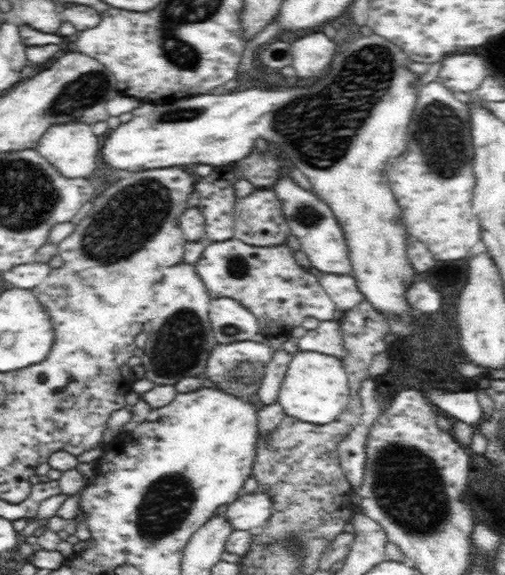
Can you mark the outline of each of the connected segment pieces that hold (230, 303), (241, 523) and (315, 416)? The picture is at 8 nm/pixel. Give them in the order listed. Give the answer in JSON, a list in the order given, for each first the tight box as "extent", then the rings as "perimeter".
[{"extent":[209,298,260,344],"perimeter":[[[215,298],[209,310],[211,328],[220,344],[252,341],[260,332],[260,320],[235,298]]]},{"extent":[224,490,273,531],"perimeter":[[[258,490],[255,494],[242,495],[227,506],[224,519],[232,530],[250,531],[260,528],[270,518],[273,509],[268,492]]]},{"extent":[277,350,349,424],"perimeter":[[[304,350],[293,354],[277,401],[280,402],[288,417],[312,422],[312,424],[328,424],[338,419],[340,412],[348,410],[346,406],[349,406],[349,388],[346,369],[339,358],[321,352]]]}]

